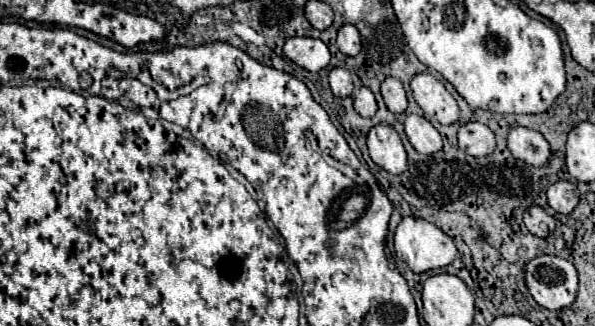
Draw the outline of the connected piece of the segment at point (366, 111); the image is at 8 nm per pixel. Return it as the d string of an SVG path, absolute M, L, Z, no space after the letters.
M361 88L361 90L353 96L353 104L355 104L355 110L357 110L363 118L373 118L375 112L377 112L375 96L373 96L373 92L367 90L367 88Z

